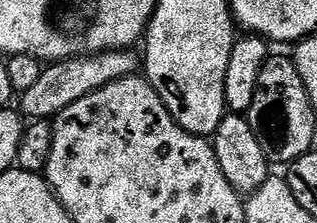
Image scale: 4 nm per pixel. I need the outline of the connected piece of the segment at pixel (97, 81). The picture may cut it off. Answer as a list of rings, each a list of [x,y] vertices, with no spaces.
[[[112,49],[106,53],[97,53],[93,57],[73,57],[70,61],[54,61],[46,64],[41,70],[39,79],[34,83],[26,93],[20,94],[19,109],[26,118],[34,121],[47,121],[54,117],[58,117],[60,113],[67,107],[71,107],[71,103],[75,103],[79,99],[83,99],[87,95],[91,95],[95,91],[99,91],[103,87],[107,87],[107,83],[115,83],[124,77],[134,76],[139,69],[139,57],[133,49]]]

